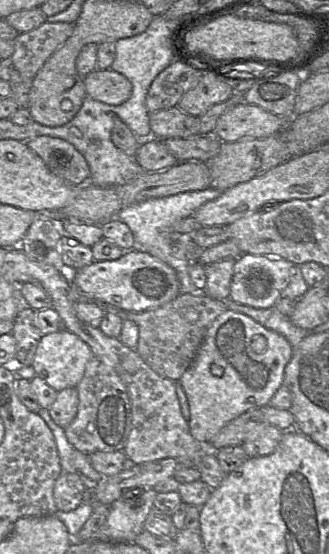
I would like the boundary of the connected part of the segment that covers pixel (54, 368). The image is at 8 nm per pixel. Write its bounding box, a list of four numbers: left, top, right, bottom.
[32,328,93,392]

